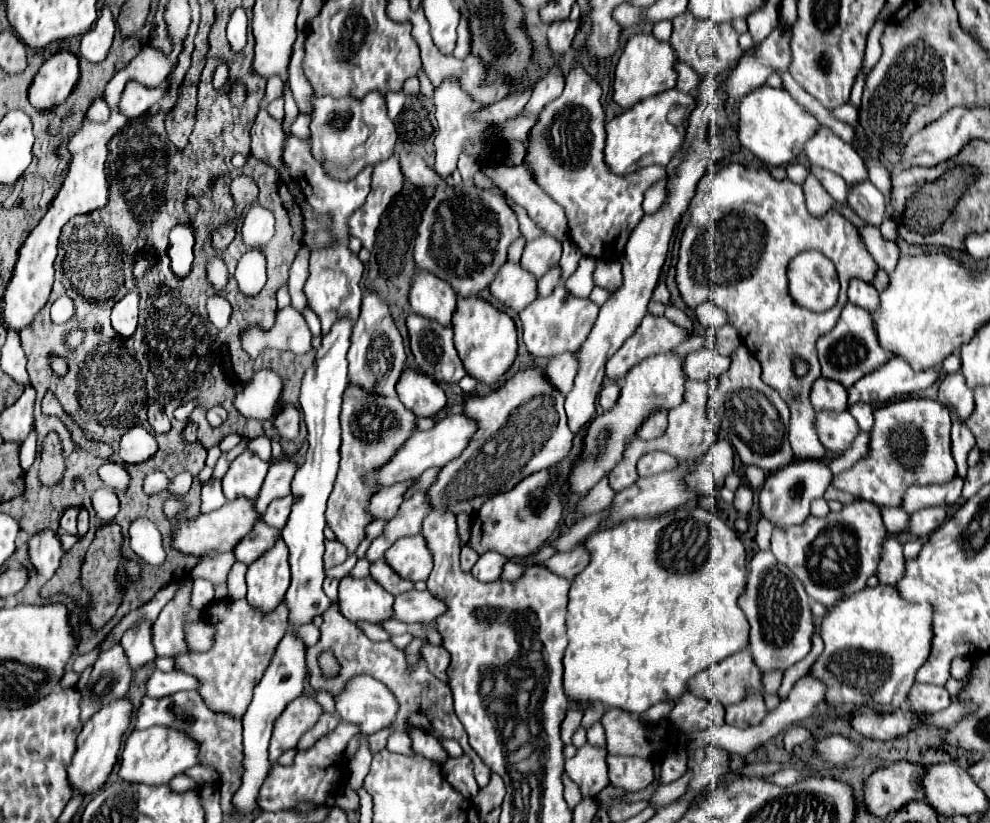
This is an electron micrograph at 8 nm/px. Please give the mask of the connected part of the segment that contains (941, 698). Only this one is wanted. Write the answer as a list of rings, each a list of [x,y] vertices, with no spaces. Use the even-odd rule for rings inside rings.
[[[915,683],[909,697],[907,697],[907,707],[915,713],[931,715],[937,713],[945,707],[949,707],[951,695],[943,685],[919,685]]]

